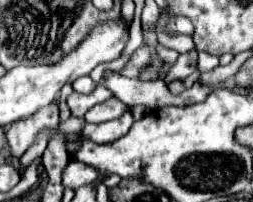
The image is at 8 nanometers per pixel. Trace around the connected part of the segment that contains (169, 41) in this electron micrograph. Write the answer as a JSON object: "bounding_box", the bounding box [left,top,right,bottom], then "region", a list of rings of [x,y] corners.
{"bounding_box":[157,33,195,54],"region":[[[164,33],[157,34],[158,42],[167,48],[177,50],[180,54],[195,49],[195,44],[190,36],[180,35],[177,38],[171,38]]]}

